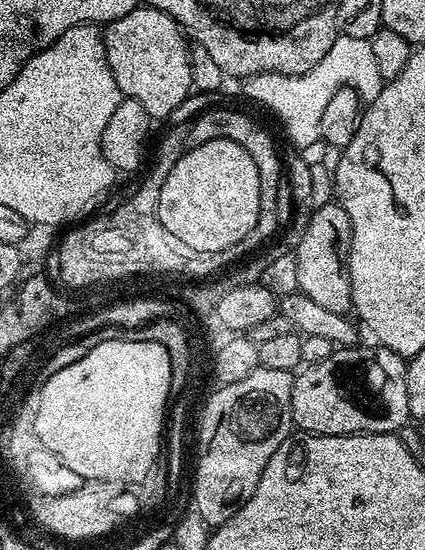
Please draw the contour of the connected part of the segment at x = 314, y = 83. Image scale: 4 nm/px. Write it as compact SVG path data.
M338 34L336 41L331 45L327 57L302 75L279 75L266 72L264 75L255 75L244 80L245 95L257 99L273 115L281 118L285 126L285 135L297 147L309 147L313 142L321 139L321 122L323 109L327 109L327 101L335 97L341 87L351 87L361 98L362 104L368 105L379 97L383 80L379 73L379 64L375 61L375 53L371 50L369 40L359 37L347 37Z

